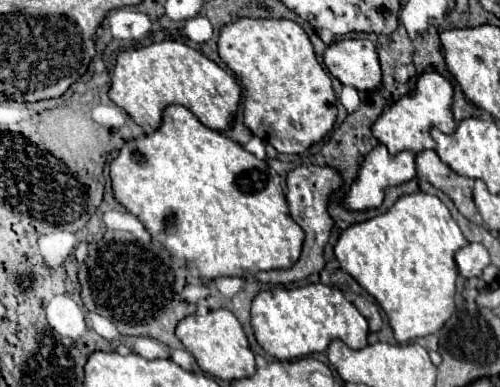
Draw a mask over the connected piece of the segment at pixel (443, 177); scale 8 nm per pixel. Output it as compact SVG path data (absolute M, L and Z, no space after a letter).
M424 150L416 154L416 172L418 172L418 180L430 182L434 188L448 194L456 204L456 208L460 210L460 214L464 214L472 222L476 220L474 224L482 222L472 200L472 188L474 188L472 178L460 176L454 170L450 170L434 150Z

